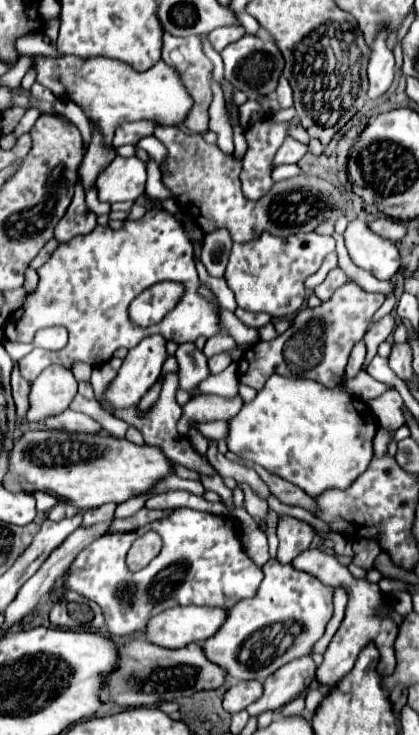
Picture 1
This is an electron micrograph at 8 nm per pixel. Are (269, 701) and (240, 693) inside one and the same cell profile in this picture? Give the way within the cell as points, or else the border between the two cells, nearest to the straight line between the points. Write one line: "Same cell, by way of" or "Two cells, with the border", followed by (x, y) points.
Two cells, with the border (246, 710), (251, 704), (253, 704), (253, 702), (256, 702), (257, 700), (261, 699), (262, 693), (264, 692), (264, 683)

